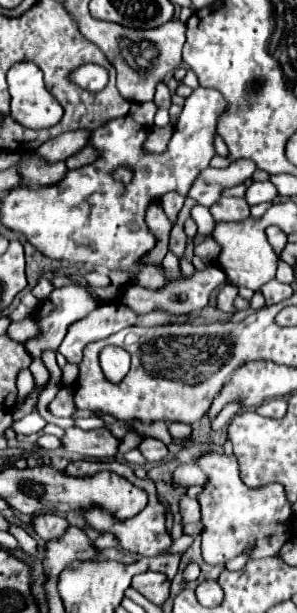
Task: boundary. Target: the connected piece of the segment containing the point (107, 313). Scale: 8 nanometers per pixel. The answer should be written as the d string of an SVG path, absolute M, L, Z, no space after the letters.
M117 302L116 305L112 303L110 305L99 305L95 311L91 311L87 315L87 319L79 319L77 323L71 323L69 325L69 331L59 347L59 353L69 361L69 363L75 363L79 365L81 359L83 359L83 349L87 343L93 343L93 341L101 341L125 327L131 327L131 325L139 325L139 327L157 327L157 325L169 325L169 323L181 323L181 321L191 321L193 317L197 317L197 313L189 313L189 315L173 315L169 311L163 311L163 309L155 309L155 311L149 311L145 315L137 315L135 311L131 311L122 302Z

